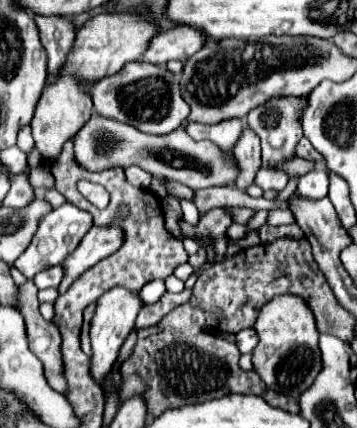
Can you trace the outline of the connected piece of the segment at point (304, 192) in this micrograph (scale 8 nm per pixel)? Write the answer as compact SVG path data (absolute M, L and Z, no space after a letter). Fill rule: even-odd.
M315 166L315 170L311 170L309 174L305 174L299 180L299 186L295 190L297 196L303 196L307 200L321 200L327 196L327 168L325 166Z

